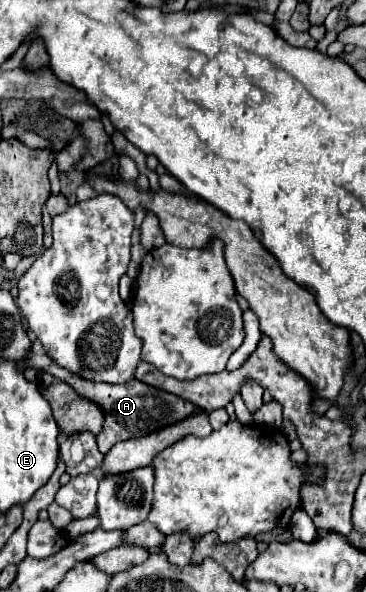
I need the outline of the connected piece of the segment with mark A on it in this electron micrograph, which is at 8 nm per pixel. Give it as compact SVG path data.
M38 339L32 343L32 349L30 349L28 357L24 361L18 361L16 365L18 365L20 371L26 369L26 367L32 367L32 369L38 369L38 371L48 371L50 375L72 383L74 389L82 397L88 397L90 401L96 401L104 409L106 423L104 423L104 429L96 437L98 449L102 453L108 453L118 441L132 439L132 437L142 437L148 431L152 433L156 429L162 429L164 425L170 425L172 421L180 421L180 419L188 417L188 413L192 413L192 409L196 409L196 405L180 399L180 397L176 397L176 395L172 395L168 391L154 389L154 387L150 387L150 385L146 385L146 383L142 383L138 379L128 381L124 385L92 385L92 381L80 381L80 377L72 377L72 375L64 373L62 369L58 369L58 365L46 355L46 351L44 351L44 347L40 345Z

